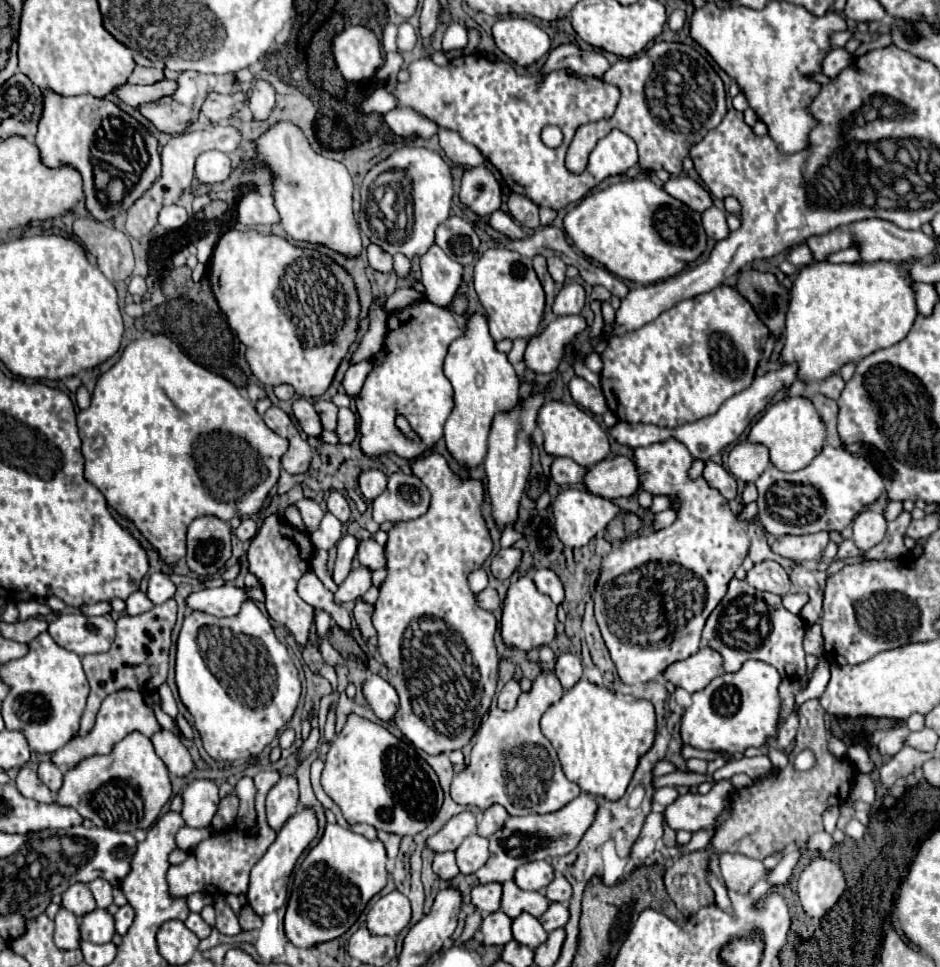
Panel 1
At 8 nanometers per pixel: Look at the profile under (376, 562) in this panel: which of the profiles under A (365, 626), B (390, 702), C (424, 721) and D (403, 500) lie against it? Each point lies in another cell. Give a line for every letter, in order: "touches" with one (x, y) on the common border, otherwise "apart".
A: apart
B: apart
C: touches (385, 557)
D: apart

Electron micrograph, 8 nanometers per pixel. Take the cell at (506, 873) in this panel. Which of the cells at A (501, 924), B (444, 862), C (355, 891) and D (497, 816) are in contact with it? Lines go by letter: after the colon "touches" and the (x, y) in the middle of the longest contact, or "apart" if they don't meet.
A: apart
B: apart
C: apart
D: touches (500, 828)

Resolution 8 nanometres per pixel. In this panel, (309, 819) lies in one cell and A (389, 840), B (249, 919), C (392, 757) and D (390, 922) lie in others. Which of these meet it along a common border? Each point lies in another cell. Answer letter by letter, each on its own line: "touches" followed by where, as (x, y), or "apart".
A: apart
B: touches (253, 911)
C: apart
D: apart

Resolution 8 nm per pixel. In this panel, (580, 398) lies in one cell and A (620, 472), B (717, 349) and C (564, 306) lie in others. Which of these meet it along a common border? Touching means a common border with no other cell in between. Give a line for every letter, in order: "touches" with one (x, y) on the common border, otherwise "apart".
A: apart
B: touches (604, 397)
C: apart

